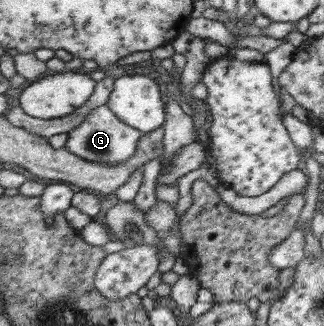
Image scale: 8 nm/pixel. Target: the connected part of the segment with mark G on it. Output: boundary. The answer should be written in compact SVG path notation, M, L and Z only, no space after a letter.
M108 104L100 105L80 124L75 131L69 133L66 144L67 151L88 161L100 165L124 165L139 152L139 143L145 133L130 125L124 124Z

